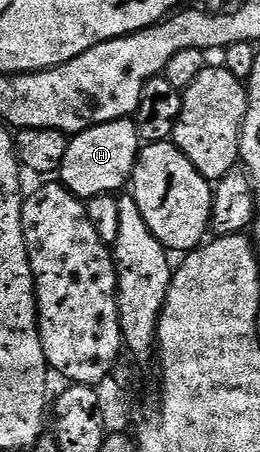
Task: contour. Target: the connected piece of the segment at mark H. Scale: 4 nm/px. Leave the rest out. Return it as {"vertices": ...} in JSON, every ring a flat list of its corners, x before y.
{"vertices":[[132,118,102,122,102,126,75,133,68,141,66,158,62,158,59,183,85,202,96,196,119,193,129,187,141,147,140,131]]}

